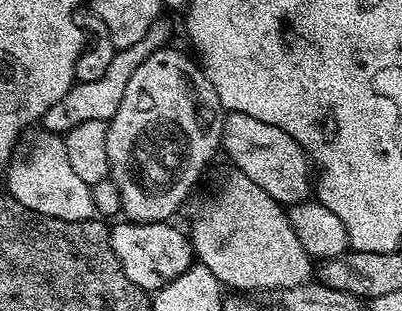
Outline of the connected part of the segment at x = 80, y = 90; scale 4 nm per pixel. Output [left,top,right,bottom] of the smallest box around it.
[42,21,168,133]

